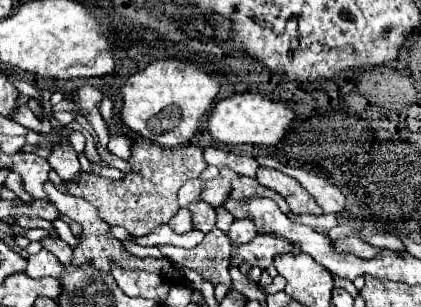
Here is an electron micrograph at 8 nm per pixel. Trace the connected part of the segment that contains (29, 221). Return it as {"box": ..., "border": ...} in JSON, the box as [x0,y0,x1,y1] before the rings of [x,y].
{"box":[16,217,54,233],"border":[[[16,217],[16,225],[24,227],[24,229],[30,229],[30,227],[44,227],[44,229],[48,229],[48,231],[54,233],[52,223],[42,221],[42,219],[34,219],[34,217]]]}

